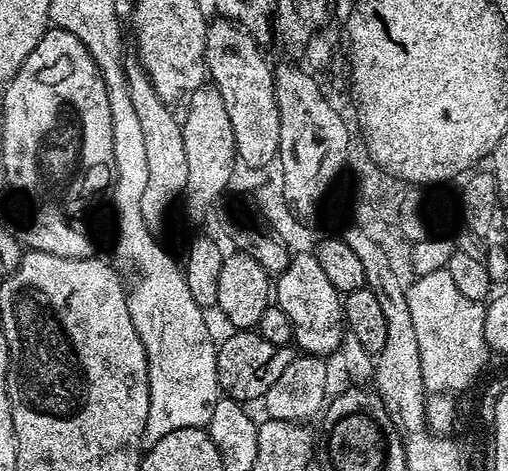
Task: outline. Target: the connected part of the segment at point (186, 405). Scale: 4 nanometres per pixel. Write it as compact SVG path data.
M150 257L138 258L140 284L128 291L130 321L134 321L134 329L138 329L148 362L150 413L144 430L145 448L153 447L166 437L166 433L174 433L174 429L207 428L210 417L214 417L214 405L218 405L222 397L216 372L218 343L208 332L205 308L199 307L194 297L190 297L179 262L173 267L170 261L164 263L168 267L168 287L162 289L162 275L154 271L148 259Z

